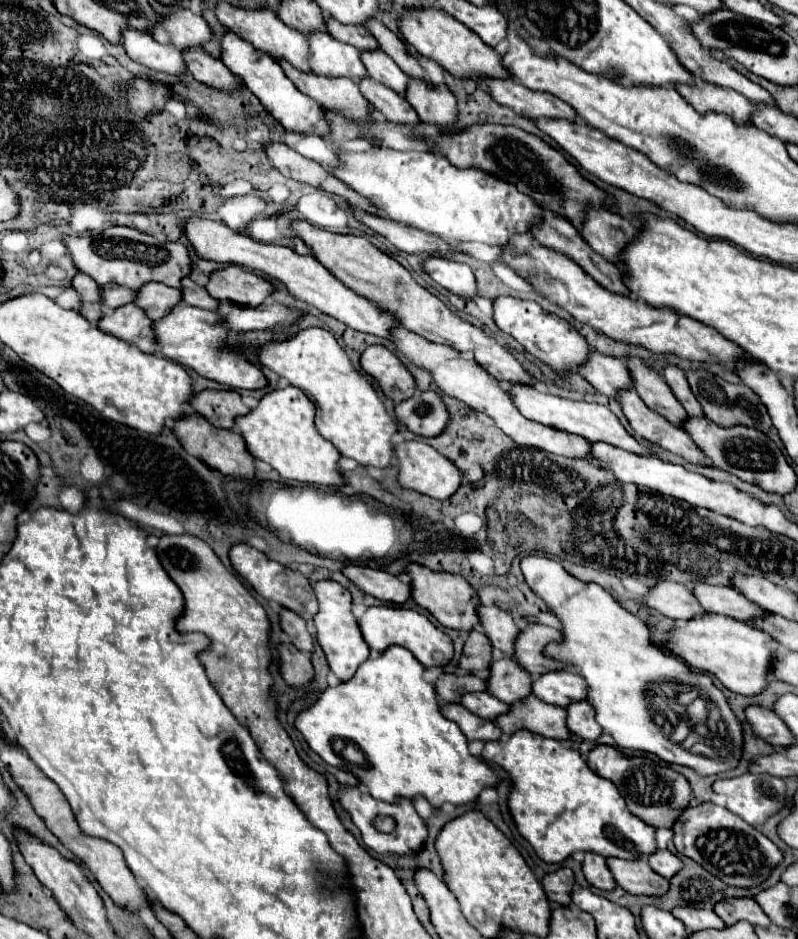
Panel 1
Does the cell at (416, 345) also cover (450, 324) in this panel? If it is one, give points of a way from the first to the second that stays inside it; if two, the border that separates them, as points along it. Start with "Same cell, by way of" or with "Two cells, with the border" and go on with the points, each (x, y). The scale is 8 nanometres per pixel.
Two cells, with the border (401, 327), (419, 334), (428, 342), (451, 346), (459, 353), (472, 353), (476, 362), (479, 362), (480, 366), (484, 368)

